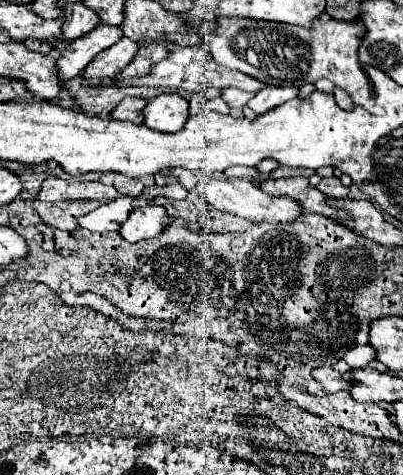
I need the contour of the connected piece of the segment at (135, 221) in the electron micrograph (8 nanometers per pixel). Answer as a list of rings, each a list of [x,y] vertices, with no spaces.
[[[158,205],[138,207],[130,213],[128,221],[122,225],[120,235],[130,243],[138,243],[142,239],[156,237],[164,229],[166,217],[168,217],[166,211]]]

